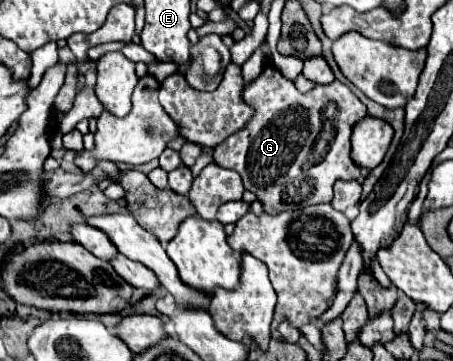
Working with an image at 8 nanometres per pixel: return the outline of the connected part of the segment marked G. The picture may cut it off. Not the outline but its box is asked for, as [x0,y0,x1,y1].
[213,63,367,213]

